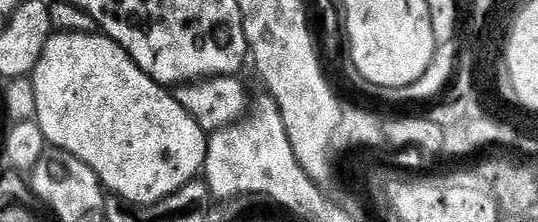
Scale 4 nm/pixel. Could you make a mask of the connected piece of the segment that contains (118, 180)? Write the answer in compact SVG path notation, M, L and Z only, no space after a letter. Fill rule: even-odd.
M76 33L51 34L50 40L44 45L44 53L40 53L40 61L33 69L32 78L36 89L36 113L34 114L34 119L40 125L47 144L59 151L72 153L72 157L84 161L84 165L88 165L88 169L92 169L92 173L96 173L96 177L101 181L103 188L111 196L129 203L139 203L140 205L158 203L161 199L166 199L172 193L176 193L184 185L195 182L199 178L200 172L205 168L207 132L202 131L200 125L196 125L196 121L192 121L189 113L177 103L173 94L167 88L141 71L128 57L126 50L120 45L116 45L116 41L112 41L108 36L101 33L92 35L77 35Z

